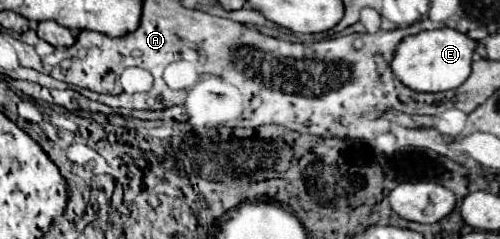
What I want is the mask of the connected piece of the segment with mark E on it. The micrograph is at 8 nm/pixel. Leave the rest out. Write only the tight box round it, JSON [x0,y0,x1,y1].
[392,28,476,92]

